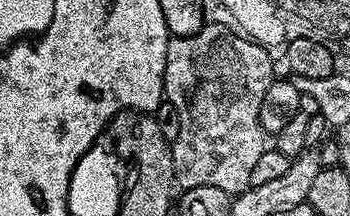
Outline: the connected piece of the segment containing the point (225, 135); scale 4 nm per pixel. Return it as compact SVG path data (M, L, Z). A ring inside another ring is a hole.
M209 21L201 30L194 32L194 36L172 36L168 40L164 96L167 102L174 104L174 108L178 108L178 120L182 120L182 128L172 141L174 176L181 191L222 188L222 192L227 194L240 194L250 186L251 172L266 148L266 131L260 123L260 109L274 81L272 58L265 47L228 26Z

